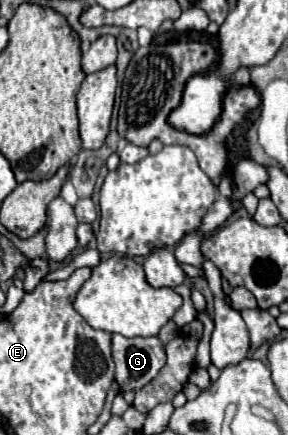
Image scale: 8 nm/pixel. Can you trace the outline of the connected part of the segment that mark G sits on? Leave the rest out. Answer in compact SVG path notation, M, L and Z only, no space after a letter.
M113 335L113 361L115 361L115 381L119 383L121 391L139 391L145 387L165 365L165 345L159 337L123 337Z

